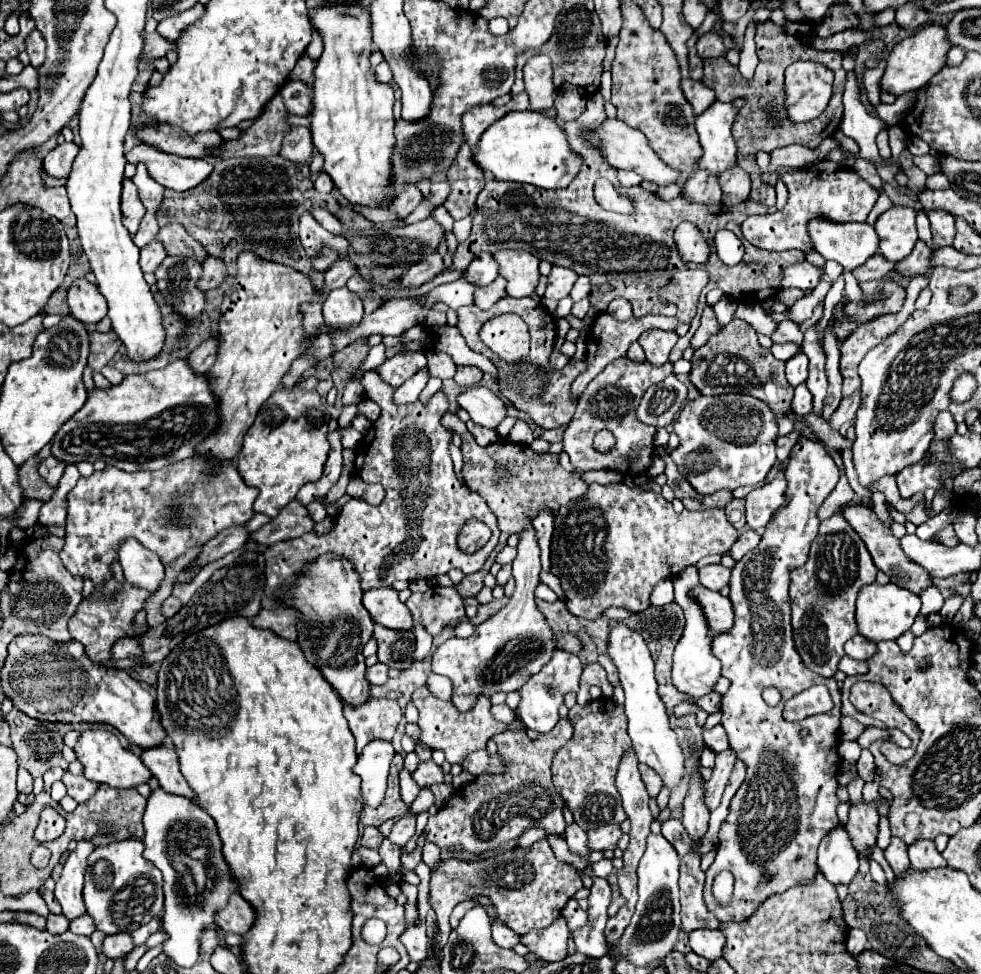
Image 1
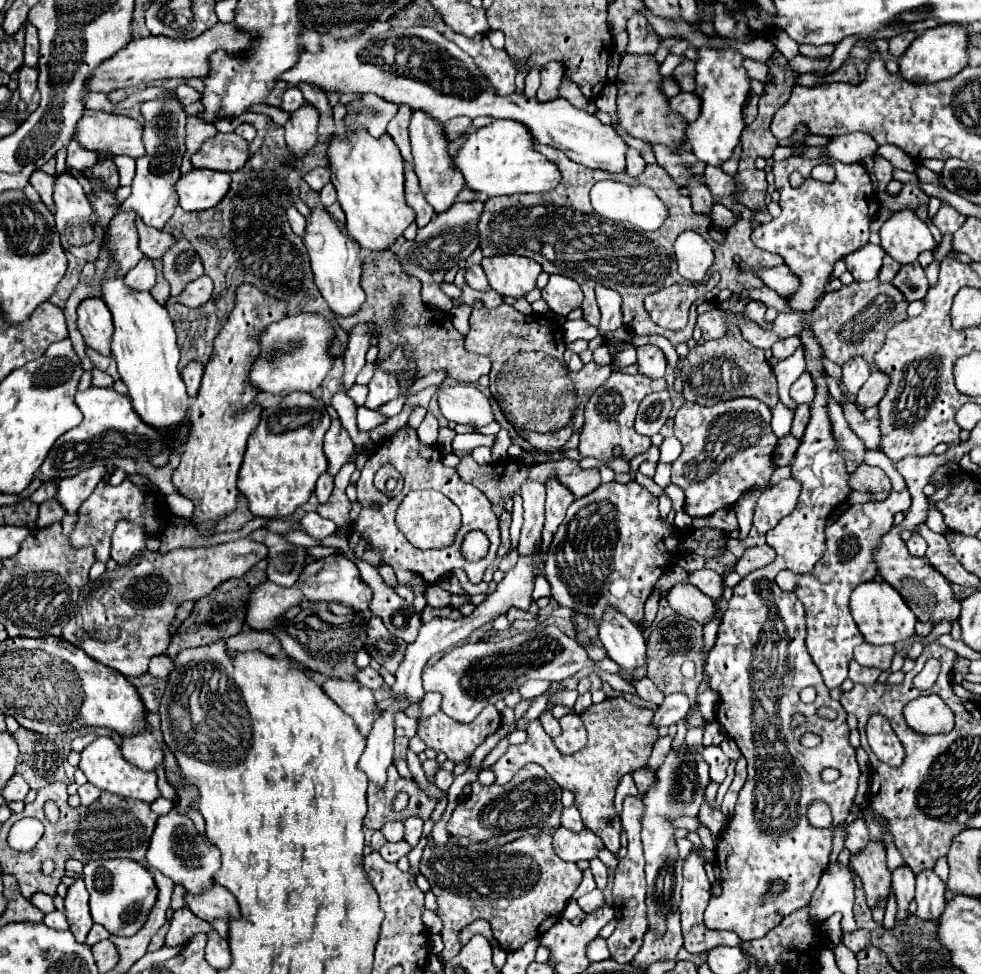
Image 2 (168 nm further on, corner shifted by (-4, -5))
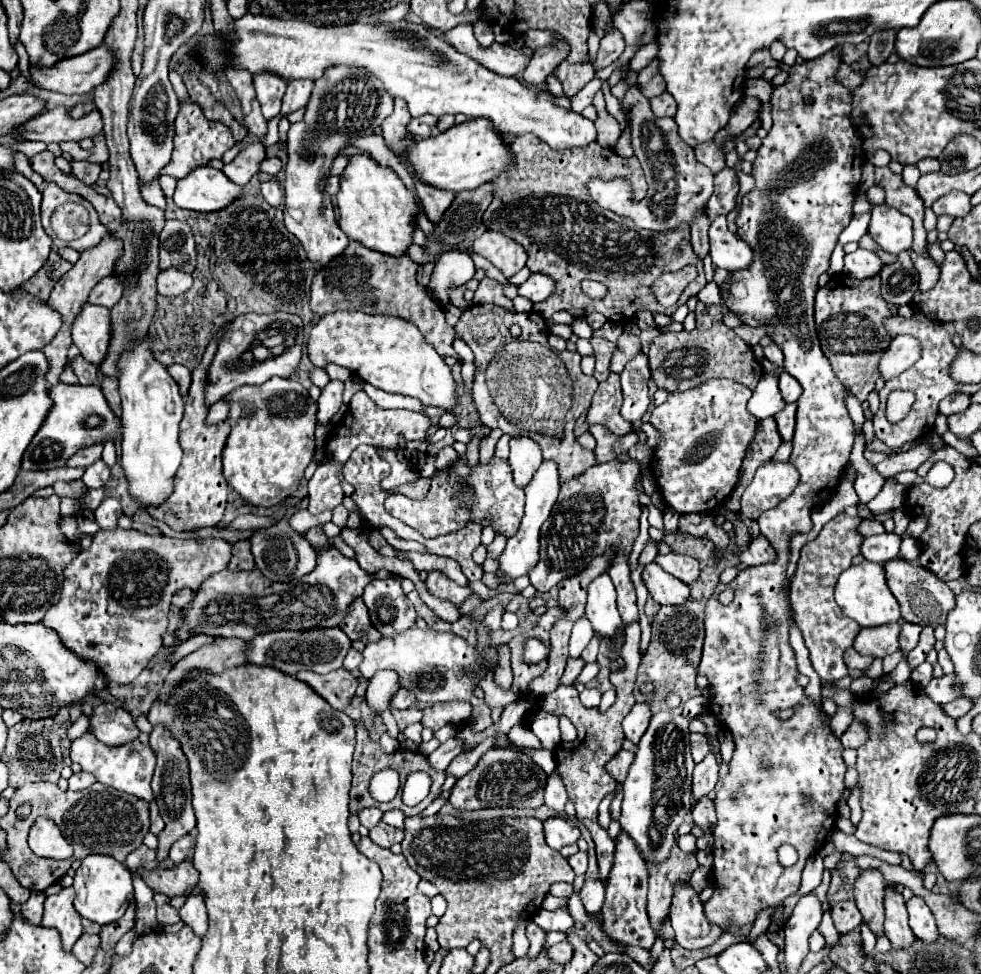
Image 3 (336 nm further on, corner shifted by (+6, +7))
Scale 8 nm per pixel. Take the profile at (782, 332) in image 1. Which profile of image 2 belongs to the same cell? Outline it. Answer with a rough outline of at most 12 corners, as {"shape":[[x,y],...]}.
{"shape":[[798,337],[778,341],[772,347],[776,359],[786,359],[800,347]]}

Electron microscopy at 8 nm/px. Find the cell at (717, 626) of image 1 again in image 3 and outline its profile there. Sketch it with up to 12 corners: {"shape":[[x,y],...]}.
{"shape":[[648,563],[642,577],[660,605],[682,605],[690,587]]}

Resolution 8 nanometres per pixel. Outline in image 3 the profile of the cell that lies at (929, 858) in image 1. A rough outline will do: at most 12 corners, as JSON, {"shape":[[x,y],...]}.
{"shape":[[922,897],[908,903],[910,927],[916,937],[938,937],[934,915]]}

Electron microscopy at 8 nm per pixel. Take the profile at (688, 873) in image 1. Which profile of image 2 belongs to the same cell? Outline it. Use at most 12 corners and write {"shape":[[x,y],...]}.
{"shape":[[698,849],[684,861],[680,901],[688,953],[738,947],[736,933],[704,925],[710,881]]}

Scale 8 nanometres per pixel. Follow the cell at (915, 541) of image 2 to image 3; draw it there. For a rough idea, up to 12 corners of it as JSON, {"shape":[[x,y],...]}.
{"shape":[[902,535],[866,537],[862,555],[872,563],[886,563],[900,553]]}

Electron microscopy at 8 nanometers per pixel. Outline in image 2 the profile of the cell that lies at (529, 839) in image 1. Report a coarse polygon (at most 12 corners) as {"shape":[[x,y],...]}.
{"shape":[[590,829],[554,833],[554,851],[562,861],[594,859],[602,841]]}

